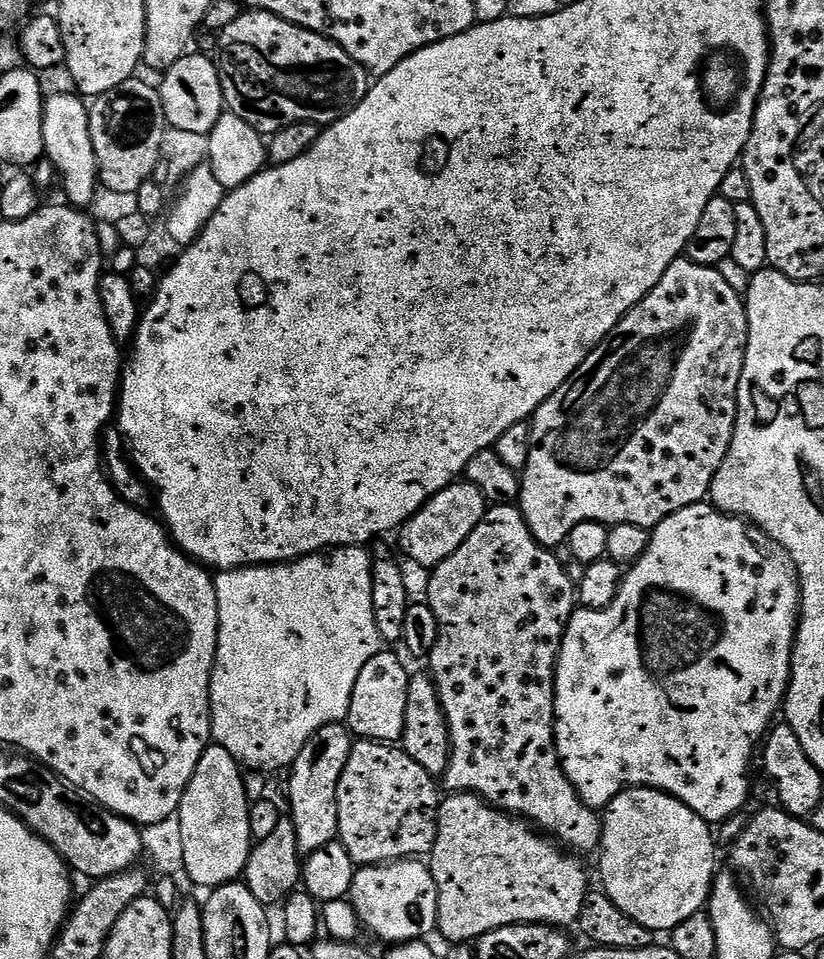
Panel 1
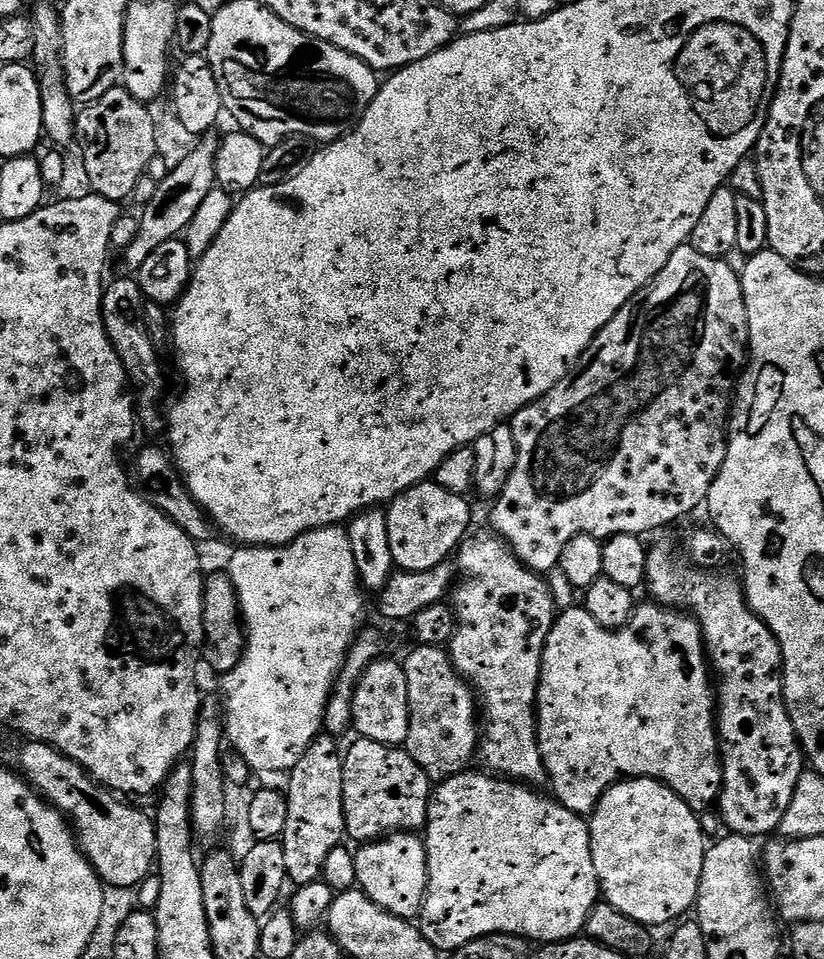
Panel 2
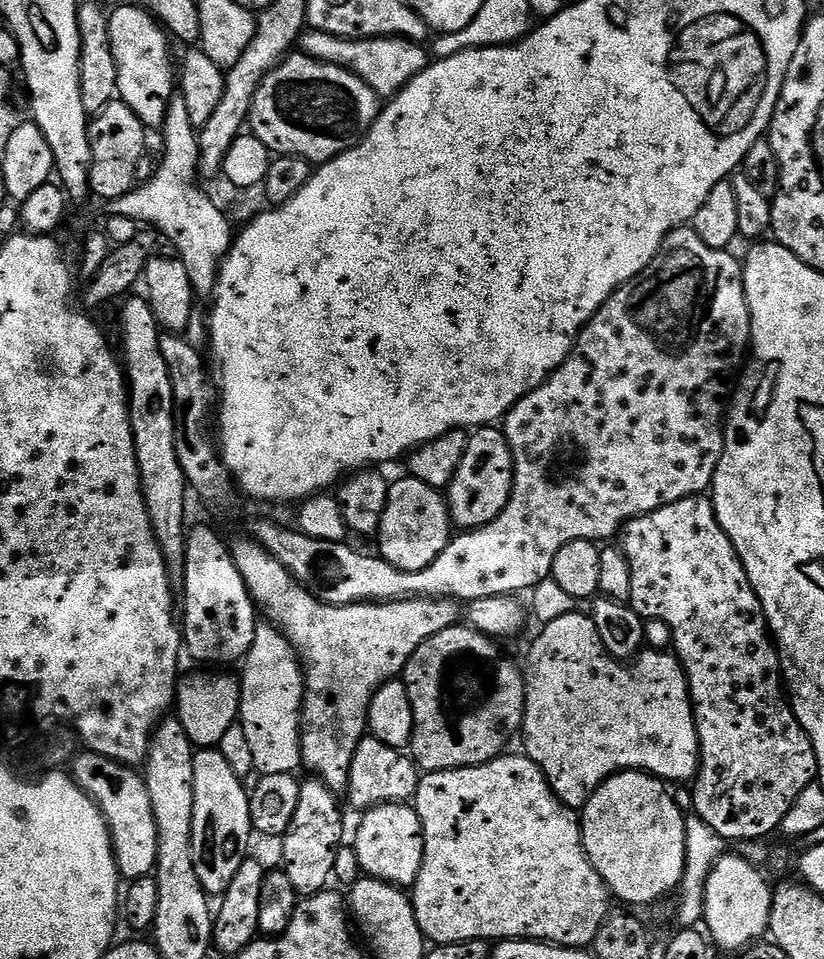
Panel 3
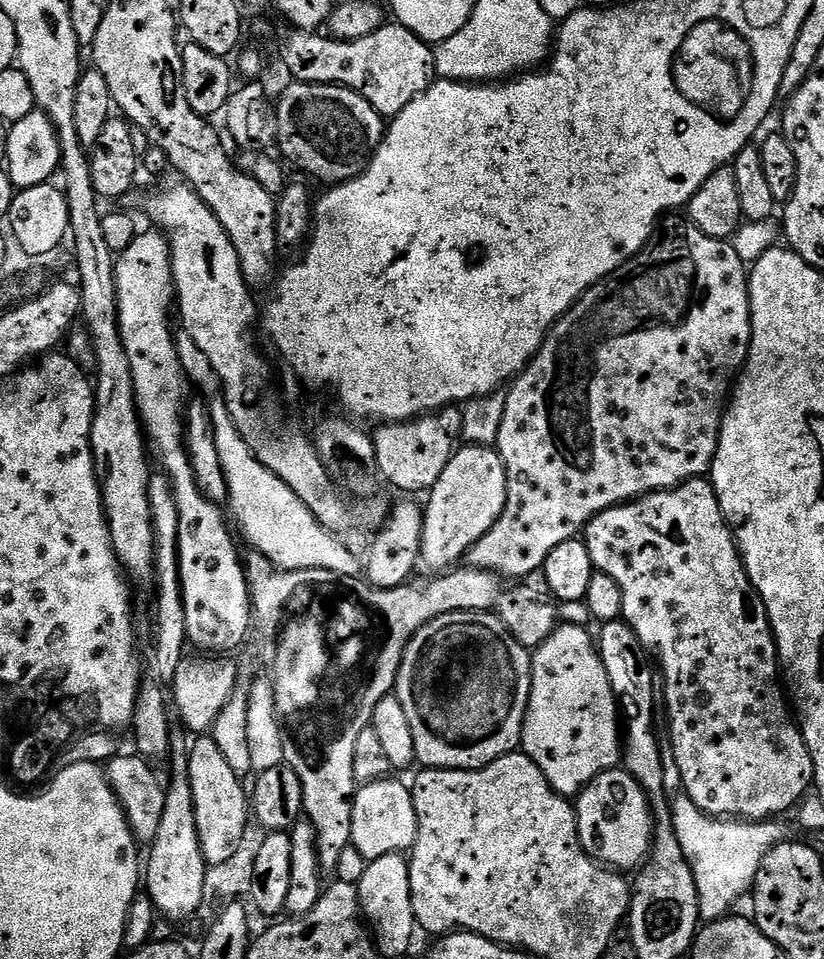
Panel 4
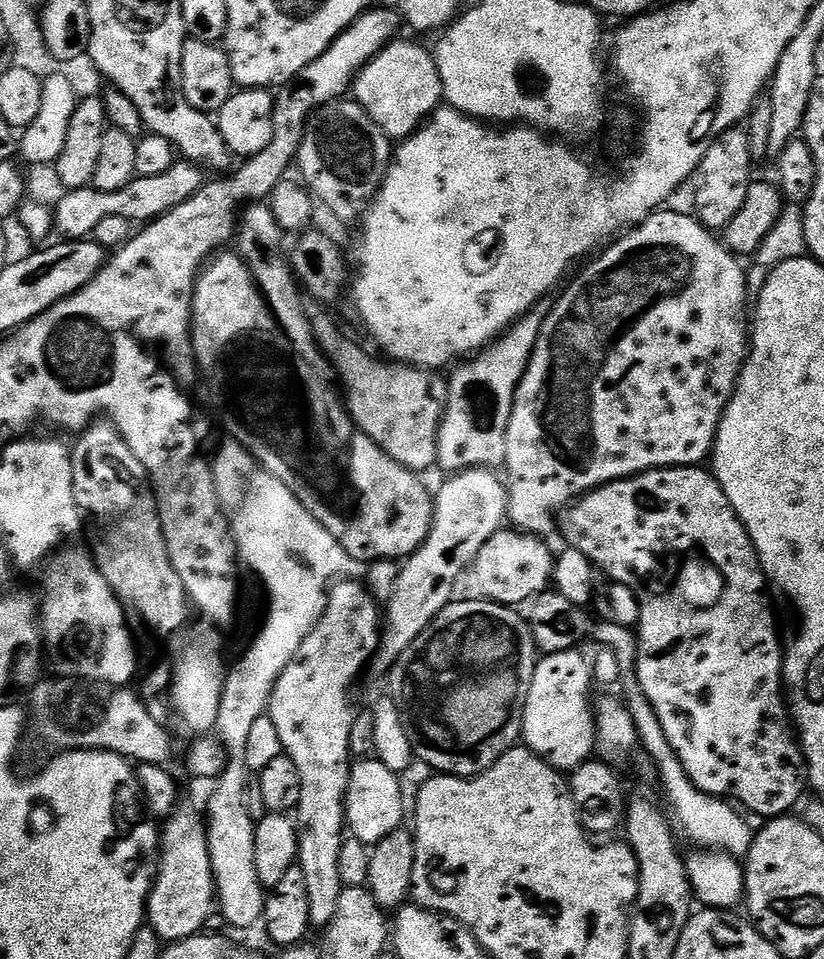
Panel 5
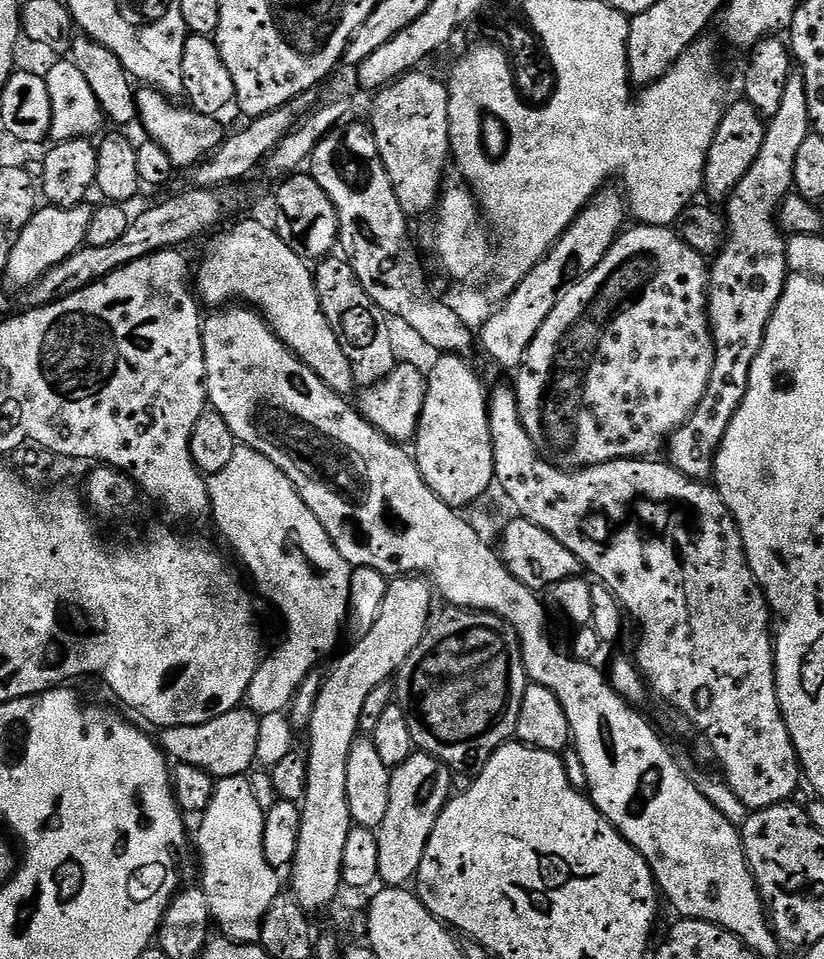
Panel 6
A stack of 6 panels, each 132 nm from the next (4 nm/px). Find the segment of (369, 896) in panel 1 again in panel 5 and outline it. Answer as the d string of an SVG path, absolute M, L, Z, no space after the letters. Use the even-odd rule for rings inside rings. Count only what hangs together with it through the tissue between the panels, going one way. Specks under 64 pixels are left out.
M360 758L351 765L344 799L344 818L347 831L355 839L375 846L403 825L400 823L404 820L404 792L400 789L400 780L397 773L386 770L386 766L375 758Z

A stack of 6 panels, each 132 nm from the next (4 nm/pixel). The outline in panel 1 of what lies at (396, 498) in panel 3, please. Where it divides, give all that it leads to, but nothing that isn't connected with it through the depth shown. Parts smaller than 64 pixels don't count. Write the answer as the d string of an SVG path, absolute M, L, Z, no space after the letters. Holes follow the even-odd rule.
M457 482L444 488L434 498L430 498L418 509L405 524L400 525L398 537L400 536L400 548L416 564L421 564L425 570L431 570L438 567L482 522L486 511L486 501L482 490L478 486L467 482Z

